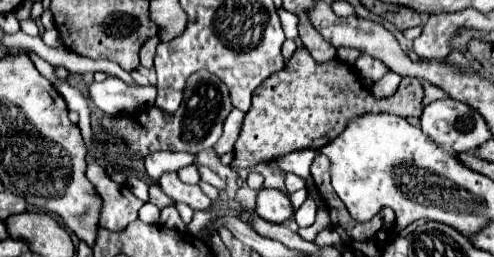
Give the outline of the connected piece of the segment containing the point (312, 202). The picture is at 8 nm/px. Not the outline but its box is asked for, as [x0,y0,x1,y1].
[294,195,316,227]

